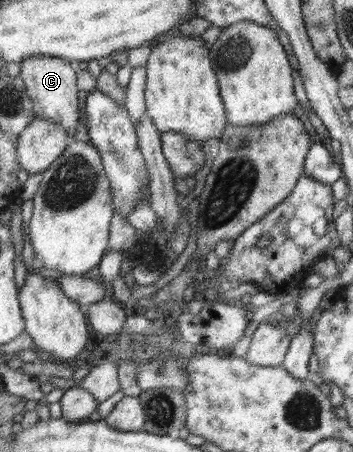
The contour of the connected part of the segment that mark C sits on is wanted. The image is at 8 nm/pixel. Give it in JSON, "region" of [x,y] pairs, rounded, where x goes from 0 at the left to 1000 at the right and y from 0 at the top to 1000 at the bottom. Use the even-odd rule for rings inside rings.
{"region":[[[79,124],[54,139],[54,168],[65,175],[99,254],[181,281],[190,316],[215,312],[227,228],[221,226],[218,166],[207,139],[147,124]]]}

